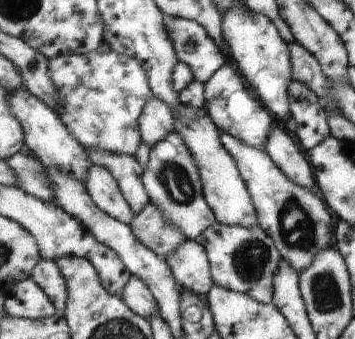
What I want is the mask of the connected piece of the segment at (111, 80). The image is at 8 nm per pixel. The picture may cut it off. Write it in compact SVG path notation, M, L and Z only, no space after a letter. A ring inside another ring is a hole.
M98 50L85 54L56 56L47 61L48 75L52 80L57 108L54 111L62 119L70 133L85 148L98 148L112 153L135 155L142 143L139 129L139 117L146 103L154 95L144 65L136 58L125 56L110 50Z

